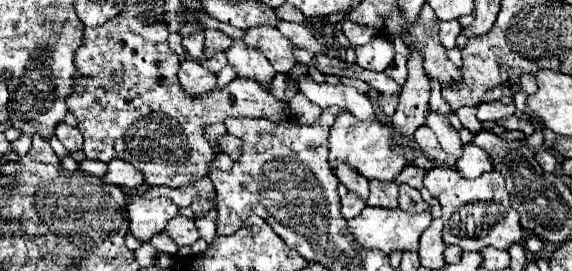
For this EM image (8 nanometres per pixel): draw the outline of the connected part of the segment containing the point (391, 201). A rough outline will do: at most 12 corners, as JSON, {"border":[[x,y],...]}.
{"border":[[372,180],[366,204],[398,206],[398,184]]}

